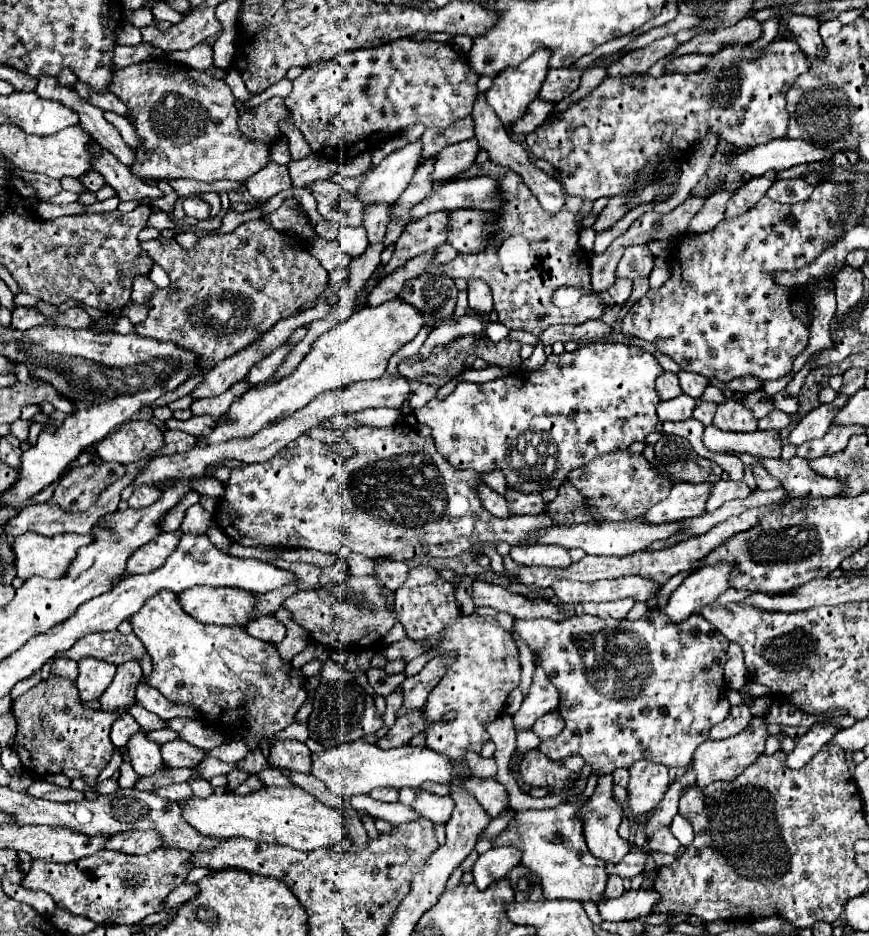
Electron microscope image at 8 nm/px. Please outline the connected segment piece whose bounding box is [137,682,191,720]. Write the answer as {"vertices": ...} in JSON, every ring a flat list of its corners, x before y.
{"vertices":[[139,682,137,686,137,700,153,714,157,714,163,720,175,718,175,716,187,716,191,718,191,708,179,708,179,704,171,704,157,688]]}

